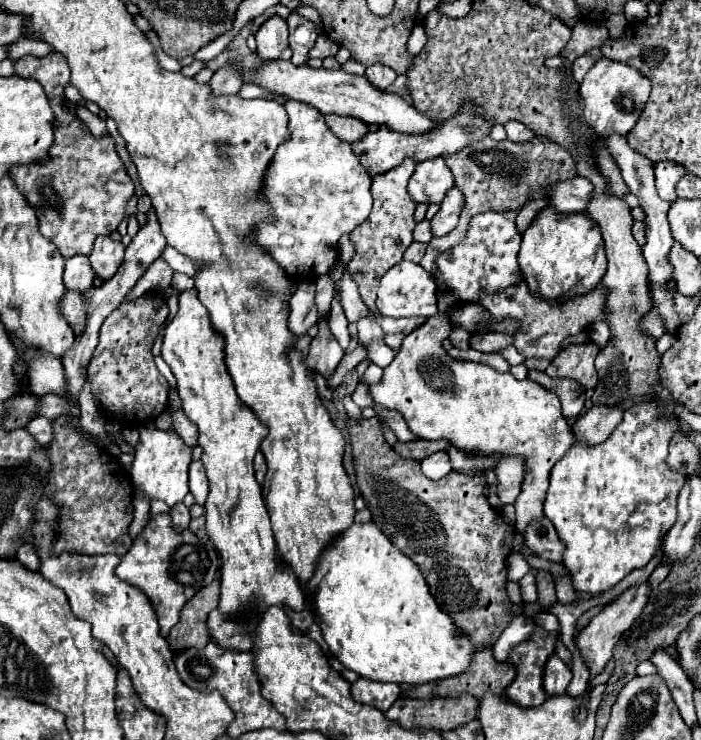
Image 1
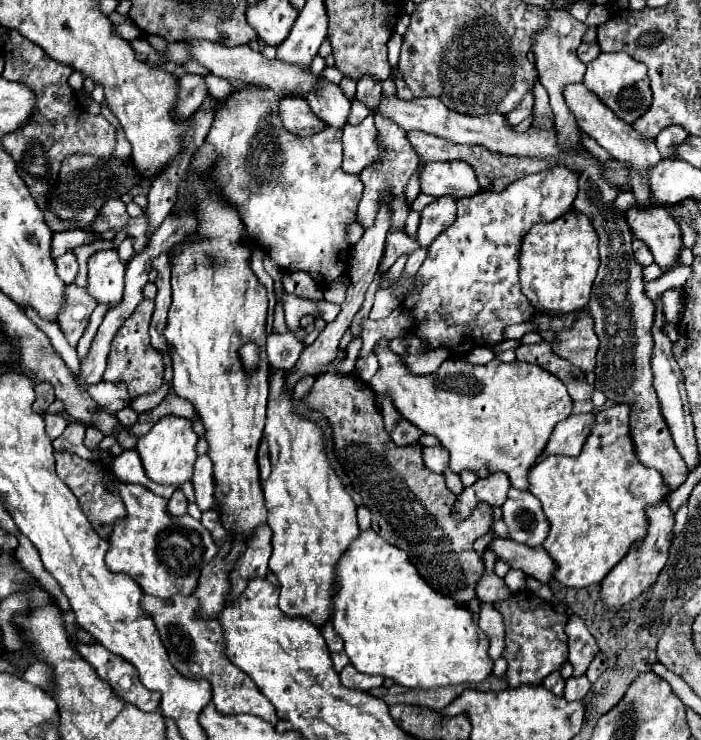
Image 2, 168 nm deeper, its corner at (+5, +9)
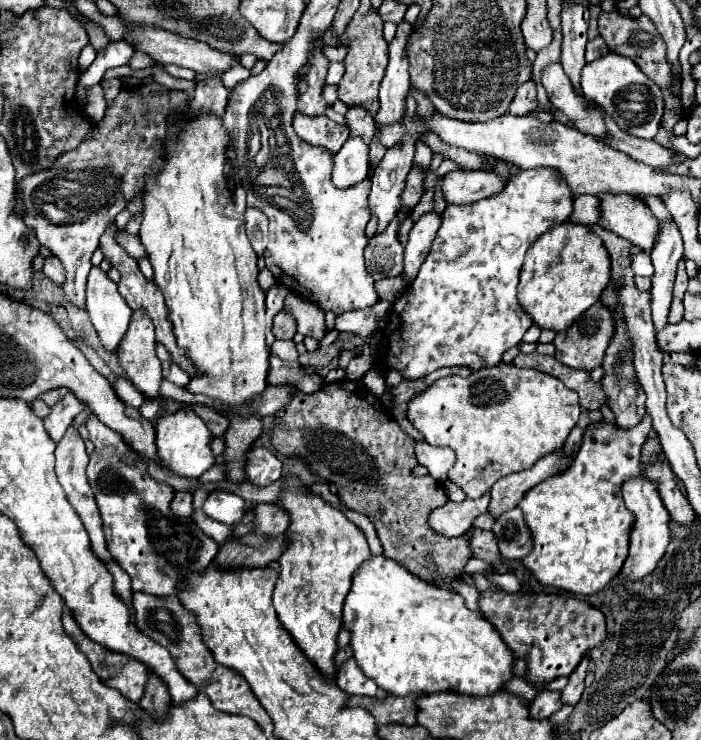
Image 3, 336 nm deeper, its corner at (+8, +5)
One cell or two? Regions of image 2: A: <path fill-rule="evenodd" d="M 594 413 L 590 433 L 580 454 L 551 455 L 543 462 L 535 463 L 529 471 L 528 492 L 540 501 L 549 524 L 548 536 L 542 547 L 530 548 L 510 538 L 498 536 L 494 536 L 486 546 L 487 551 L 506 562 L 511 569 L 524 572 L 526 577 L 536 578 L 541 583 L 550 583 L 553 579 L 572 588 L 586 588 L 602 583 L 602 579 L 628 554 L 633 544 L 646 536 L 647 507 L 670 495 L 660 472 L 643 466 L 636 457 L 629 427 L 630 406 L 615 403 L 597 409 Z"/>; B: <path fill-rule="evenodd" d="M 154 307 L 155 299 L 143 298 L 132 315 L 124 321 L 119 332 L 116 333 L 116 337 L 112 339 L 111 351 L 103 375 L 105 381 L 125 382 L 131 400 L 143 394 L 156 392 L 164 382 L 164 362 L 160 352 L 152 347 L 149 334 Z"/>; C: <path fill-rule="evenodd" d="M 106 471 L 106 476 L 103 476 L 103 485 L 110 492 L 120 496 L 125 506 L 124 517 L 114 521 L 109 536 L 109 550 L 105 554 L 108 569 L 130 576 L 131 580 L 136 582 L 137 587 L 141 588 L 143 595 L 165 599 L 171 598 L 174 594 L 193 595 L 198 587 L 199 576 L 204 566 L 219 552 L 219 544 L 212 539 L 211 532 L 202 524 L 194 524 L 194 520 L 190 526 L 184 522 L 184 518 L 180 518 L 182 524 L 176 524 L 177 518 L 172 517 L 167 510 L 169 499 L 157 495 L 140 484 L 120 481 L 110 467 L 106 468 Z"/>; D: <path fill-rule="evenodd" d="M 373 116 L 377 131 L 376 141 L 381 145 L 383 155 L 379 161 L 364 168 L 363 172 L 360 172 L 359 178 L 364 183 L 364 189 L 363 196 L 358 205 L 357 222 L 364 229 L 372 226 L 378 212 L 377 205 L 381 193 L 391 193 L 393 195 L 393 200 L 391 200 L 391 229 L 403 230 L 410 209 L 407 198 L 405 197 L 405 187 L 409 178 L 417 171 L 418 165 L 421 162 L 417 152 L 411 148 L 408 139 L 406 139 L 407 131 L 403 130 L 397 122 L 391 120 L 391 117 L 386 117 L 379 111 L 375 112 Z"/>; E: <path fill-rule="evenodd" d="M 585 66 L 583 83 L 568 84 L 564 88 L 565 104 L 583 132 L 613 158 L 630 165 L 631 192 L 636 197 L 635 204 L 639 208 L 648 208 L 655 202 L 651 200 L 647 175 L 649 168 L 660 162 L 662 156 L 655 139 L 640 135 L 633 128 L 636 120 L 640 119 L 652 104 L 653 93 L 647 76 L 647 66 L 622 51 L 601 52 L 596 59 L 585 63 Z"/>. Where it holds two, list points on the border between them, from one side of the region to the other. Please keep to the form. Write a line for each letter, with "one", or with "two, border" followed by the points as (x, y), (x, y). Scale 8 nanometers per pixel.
A: two, border (543, 546), (554, 562), (554, 569), (551, 574), (553, 578)
B: one
C: one
D: one
E: two, border (582, 83), (626, 123), (632, 125)

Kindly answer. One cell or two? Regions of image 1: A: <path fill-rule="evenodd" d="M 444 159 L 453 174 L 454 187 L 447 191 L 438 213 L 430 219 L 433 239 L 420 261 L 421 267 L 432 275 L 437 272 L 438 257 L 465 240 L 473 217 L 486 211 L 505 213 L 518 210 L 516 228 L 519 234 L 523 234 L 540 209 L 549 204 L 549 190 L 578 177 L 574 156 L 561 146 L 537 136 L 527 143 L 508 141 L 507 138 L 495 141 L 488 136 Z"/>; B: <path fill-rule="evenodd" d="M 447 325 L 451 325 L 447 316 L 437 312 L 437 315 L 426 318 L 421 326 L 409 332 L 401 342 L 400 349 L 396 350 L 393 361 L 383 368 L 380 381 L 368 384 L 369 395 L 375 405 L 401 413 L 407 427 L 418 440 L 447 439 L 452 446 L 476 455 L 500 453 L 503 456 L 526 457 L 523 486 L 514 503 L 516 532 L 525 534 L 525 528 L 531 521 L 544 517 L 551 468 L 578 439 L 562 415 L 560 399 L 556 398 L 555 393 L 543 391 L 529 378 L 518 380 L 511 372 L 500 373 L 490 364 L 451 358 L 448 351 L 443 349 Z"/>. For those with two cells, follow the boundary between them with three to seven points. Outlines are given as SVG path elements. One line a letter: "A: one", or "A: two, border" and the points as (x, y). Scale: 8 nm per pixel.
A: two, border (454, 186), (460, 191), (464, 199), (457, 224), (445, 234), (433, 236)
B: one

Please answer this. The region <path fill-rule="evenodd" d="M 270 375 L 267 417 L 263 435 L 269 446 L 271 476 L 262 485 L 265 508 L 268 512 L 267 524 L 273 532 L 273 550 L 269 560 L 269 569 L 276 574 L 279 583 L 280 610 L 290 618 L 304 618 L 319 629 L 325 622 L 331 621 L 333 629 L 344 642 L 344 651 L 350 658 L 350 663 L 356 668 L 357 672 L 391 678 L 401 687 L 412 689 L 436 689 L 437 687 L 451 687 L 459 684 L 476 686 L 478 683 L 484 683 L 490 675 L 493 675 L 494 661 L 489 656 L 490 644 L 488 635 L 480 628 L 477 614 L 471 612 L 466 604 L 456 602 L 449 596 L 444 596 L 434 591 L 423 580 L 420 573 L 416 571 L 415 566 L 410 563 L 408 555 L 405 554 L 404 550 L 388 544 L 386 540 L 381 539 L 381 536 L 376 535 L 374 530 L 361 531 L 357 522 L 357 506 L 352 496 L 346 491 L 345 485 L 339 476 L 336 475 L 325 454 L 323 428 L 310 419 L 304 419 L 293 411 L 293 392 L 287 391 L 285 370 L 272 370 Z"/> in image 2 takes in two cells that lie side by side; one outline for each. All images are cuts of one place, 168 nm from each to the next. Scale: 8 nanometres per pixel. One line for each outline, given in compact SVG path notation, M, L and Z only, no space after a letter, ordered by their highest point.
M272 370L270 375L263 435L269 446L271 476L262 484L268 512L267 524L273 532L269 569L276 574L279 583L280 610L290 618L304 618L320 629L325 622L331 621L333 599L337 592L337 564L356 538L360 537L357 506L328 461L324 451L323 428L293 411L293 392L287 391L285 370Z
M361 531L360 537L340 558L336 579L331 622L357 672L391 678L401 687L412 689L436 689L459 684L476 686L493 675L489 638L480 628L477 614L471 612L466 604L434 591L410 563L404 550L388 544L376 535L376 531Z

